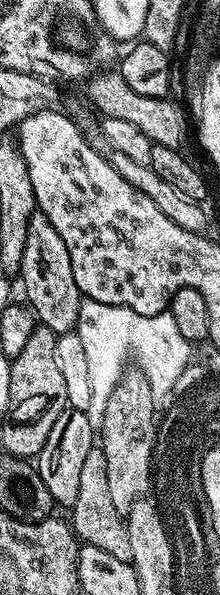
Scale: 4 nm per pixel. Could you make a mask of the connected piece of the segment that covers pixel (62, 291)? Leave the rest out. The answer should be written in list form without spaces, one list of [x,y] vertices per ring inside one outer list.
[[[36,210],[29,220],[29,234],[25,238],[25,254],[18,275],[23,276],[26,303],[42,327],[57,334],[76,331],[79,307],[84,297],[73,278],[73,262],[69,262],[69,250],[65,242],[61,242],[61,234],[53,230],[53,222],[49,222],[44,212]]]

